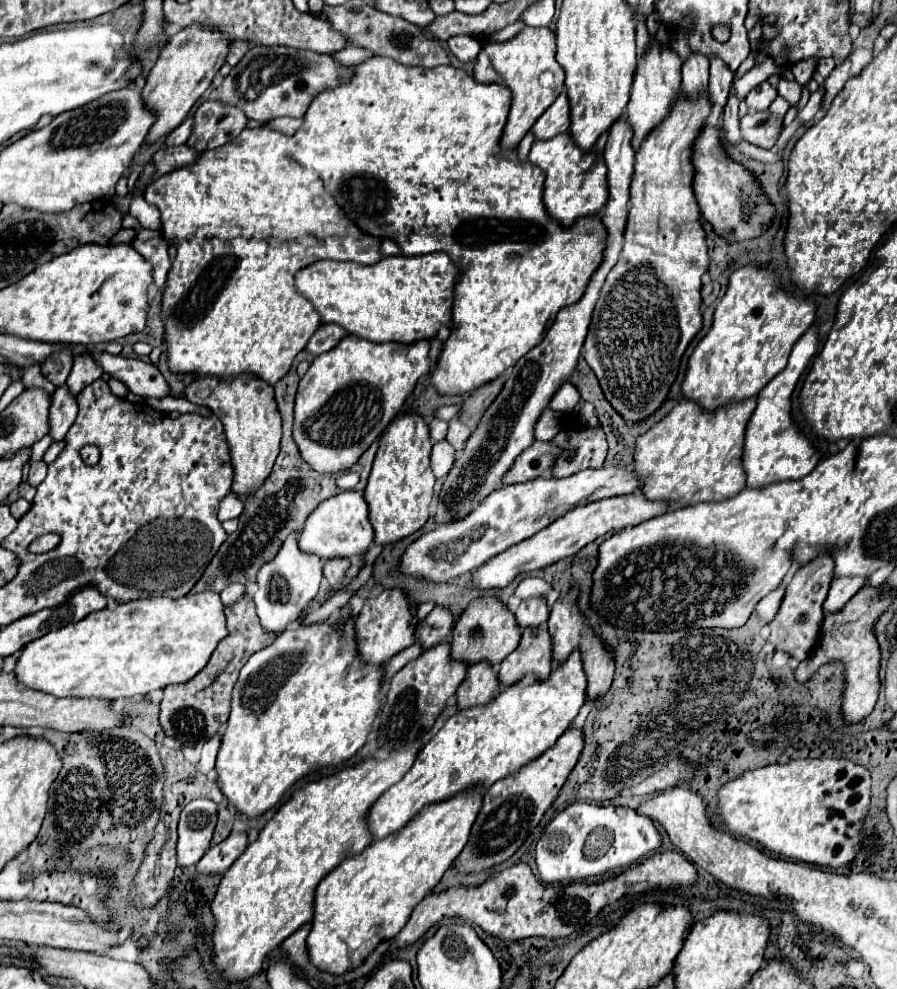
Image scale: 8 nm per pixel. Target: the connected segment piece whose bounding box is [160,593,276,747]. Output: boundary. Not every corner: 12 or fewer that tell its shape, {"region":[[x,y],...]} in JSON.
{"region":[[248,593],[228,637],[188,683],[164,689],[160,725],[180,747],[228,721],[244,661],[272,645]]}

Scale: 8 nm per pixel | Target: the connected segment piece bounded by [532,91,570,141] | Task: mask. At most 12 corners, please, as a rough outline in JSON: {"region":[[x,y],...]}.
{"region":[[568,95],[534,123],[536,139],[552,139],[570,129]]}

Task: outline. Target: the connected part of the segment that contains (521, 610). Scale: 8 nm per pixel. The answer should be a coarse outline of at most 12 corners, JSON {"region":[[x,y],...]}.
{"region":[[544,597],[522,601],[516,619],[522,629],[544,625],[550,609]]}

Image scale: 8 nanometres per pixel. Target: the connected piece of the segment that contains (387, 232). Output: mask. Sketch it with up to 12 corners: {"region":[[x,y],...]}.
{"region":[[356,65],[292,157],[404,255],[464,269],[430,379],[536,347],[604,259],[500,147],[510,89]]}

